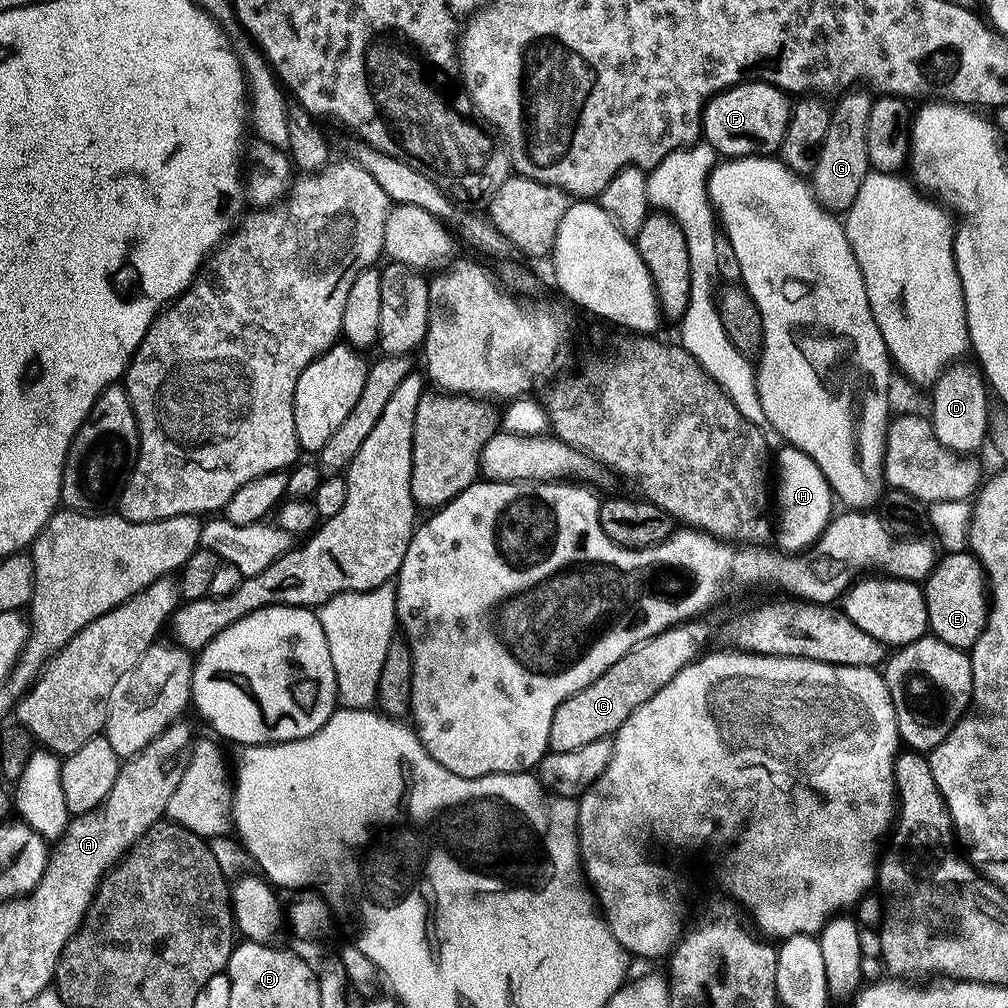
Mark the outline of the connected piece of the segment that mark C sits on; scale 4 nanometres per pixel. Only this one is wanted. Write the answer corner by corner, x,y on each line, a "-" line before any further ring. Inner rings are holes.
703,620
685,621
675,628
665,628
657,636
651,636
631,648
614,666
610,666
585,688
566,698
554,710
554,722
550,722
548,746
551,751
578,750
586,742
611,737
634,714
642,702
646,702
678,674
686,665
701,655
700,649
710,636
709,626

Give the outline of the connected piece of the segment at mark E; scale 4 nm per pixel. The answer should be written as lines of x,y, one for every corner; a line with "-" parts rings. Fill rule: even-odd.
971,551
944,552
922,584
931,635
955,648
971,649
988,621
990,593
984,568

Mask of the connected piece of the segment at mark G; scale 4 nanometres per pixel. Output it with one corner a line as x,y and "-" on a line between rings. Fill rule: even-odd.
849,90
839,97
835,105
831,105
832,117
824,128
824,141
822,150
818,154
818,162
810,174
810,187
815,194
816,200
828,211
834,214
846,212
858,196
858,190
862,190
869,183
868,172
870,165
866,154
866,125
870,123
870,106
874,96
868,90

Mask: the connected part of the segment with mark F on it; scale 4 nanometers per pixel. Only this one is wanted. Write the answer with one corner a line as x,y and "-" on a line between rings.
749,80
742,84
736,84
733,88
725,88
717,96
713,96
704,107
702,117
702,136
714,151
724,158
739,156
769,156
779,153
780,143
788,133
792,119
793,105
788,104
789,97
772,84
766,84
763,80

